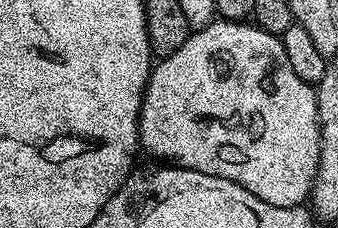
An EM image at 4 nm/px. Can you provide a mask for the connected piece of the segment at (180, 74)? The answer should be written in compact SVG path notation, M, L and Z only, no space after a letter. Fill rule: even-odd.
M218 17L206 28L193 32L190 39L184 41L180 49L176 49L176 53L159 58L153 64L150 80L146 82L146 92L142 98L142 112L138 114L138 138L141 150L145 154L147 151L148 154L162 159L158 161L209 175L217 174L221 179L233 179L244 189L248 189L248 193L260 197L260 201L268 201L268 205L301 207L309 200L311 188L318 178L318 162L322 148L322 134L318 120L318 93L311 84L302 80L296 69L292 69L292 61L288 61L288 53L279 36L266 31L266 28L258 26L253 21Z

